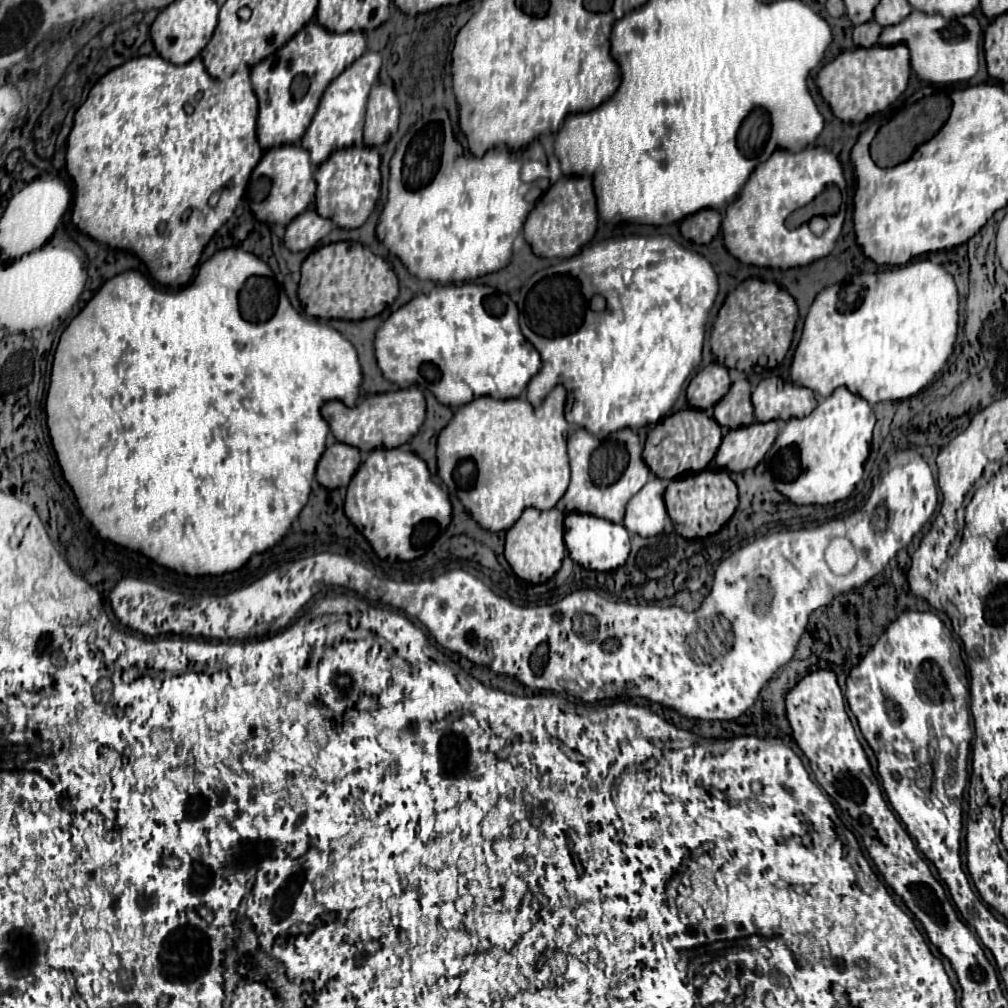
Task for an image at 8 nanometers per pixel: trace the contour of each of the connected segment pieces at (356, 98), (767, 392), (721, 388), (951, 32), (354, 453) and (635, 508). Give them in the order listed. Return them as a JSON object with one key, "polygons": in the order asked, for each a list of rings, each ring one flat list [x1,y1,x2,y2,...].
{"polygons":[[[364,53,358,61,354,61,344,73,340,73,324,91,318,111,302,137,302,147,310,153,310,163,316,169,334,149,344,149,350,145,364,145,362,141,362,127,364,127,364,113,366,101,372,83,378,79,382,59,378,53]],[[768,377,758,383,752,393,752,405,756,421,788,421,792,417,806,417,816,407,812,389,794,387,780,377]],[[710,363,708,367,704,367,702,371,698,371,692,381,688,383,688,403,694,409,712,409,730,389,730,377,728,377,728,369,718,365,718,363]],[[912,11,910,17,898,25,882,29,878,45,906,45,910,49,910,63,916,75,930,83,958,83,974,77,979,69,982,29,974,15,944,19,942,15,924,15]],[[334,443,328,447,318,463,316,469,316,481,326,487,326,489,338,489,346,487,356,473,360,465,360,451,344,445,344,443]],[[652,477,642,487,642,493,636,493,630,499,630,505,626,505,626,519,624,519,624,527,628,529,628,533,652,537,664,529,666,507,662,495,664,495,662,479]]]}

